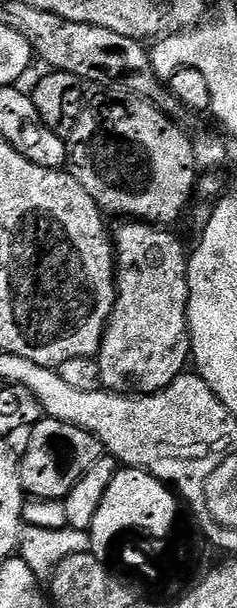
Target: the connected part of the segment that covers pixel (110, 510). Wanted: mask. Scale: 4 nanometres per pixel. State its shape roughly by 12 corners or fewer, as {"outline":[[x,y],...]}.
{"outline":[[119,468],[88,531],[90,552],[128,525],[179,514],[167,482]]}

